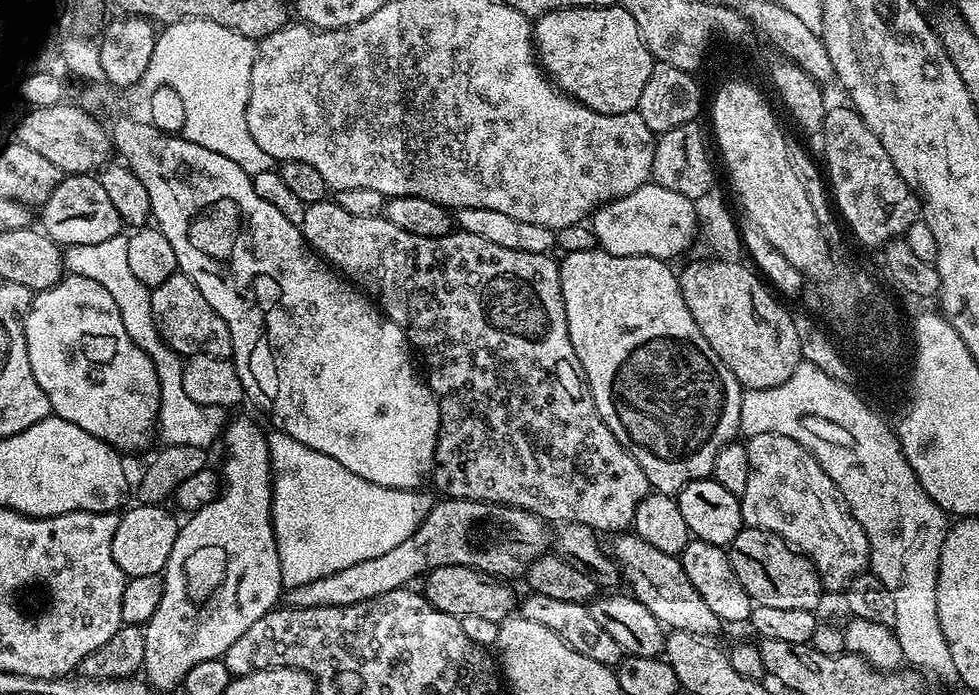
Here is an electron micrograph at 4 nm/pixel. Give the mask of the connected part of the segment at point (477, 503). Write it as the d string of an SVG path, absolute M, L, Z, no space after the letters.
M444 498L444 501L433 503L426 518L394 550L386 550L386 554L378 554L378 558L366 558L366 562L356 562L346 570L338 570L334 574L326 574L326 578L316 578L314 582L306 582L302 586L294 586L283 593L282 600L290 608L321 608L322 606L350 606L354 602L366 602L370 598L378 598L378 594L390 594L390 590L398 590L411 585L411 580L419 581L421 577L433 572L438 566L470 566L479 572L501 578L523 577L531 564L539 556L545 555L550 548L549 525L540 516L527 512L525 508L512 508L508 504L487 504L484 500L457 500Z

